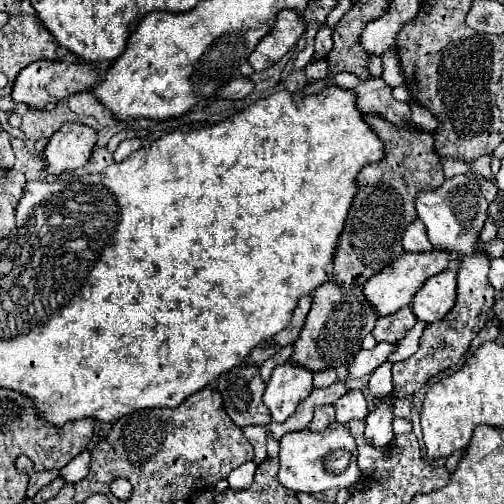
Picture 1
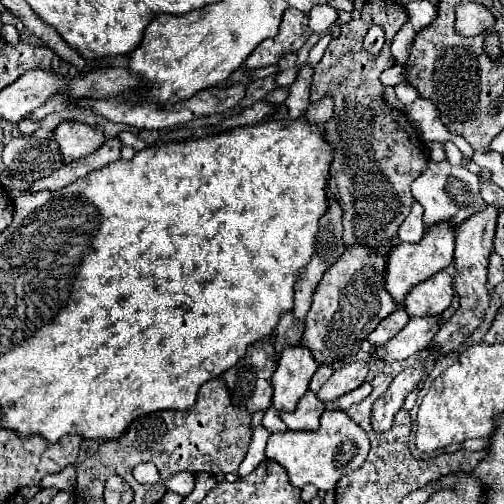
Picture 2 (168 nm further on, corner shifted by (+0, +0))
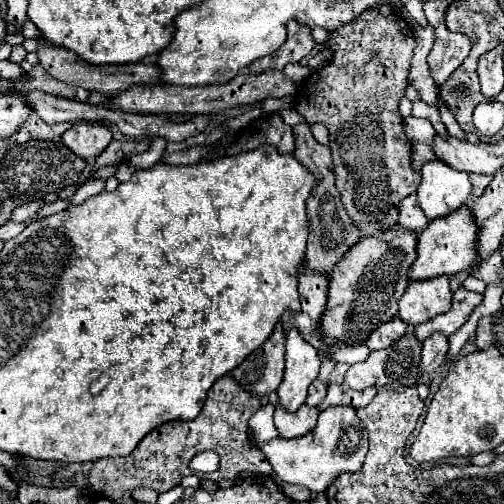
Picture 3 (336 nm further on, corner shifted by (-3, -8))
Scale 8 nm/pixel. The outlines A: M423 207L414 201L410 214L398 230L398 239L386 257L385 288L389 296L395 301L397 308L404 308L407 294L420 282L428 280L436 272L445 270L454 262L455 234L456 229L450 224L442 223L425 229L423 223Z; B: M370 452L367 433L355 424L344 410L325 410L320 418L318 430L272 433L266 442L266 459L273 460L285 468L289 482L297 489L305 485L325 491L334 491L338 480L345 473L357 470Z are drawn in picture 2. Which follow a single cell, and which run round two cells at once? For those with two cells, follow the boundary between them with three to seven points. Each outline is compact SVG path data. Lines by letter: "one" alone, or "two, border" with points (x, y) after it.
A: two, border (426, 229), (420, 240), (415, 243), (397, 242)
B: one

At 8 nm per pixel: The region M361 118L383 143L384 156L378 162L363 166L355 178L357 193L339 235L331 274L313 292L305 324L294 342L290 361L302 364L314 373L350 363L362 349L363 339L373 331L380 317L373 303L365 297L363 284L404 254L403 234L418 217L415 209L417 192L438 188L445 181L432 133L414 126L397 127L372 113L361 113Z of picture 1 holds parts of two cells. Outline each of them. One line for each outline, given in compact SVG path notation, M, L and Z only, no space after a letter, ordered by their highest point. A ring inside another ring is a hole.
M361 113L361 118L383 143L384 156L378 162L363 166L355 178L357 193L339 235L331 274L339 285L363 287L373 274L404 254L403 234L412 220L418 217L415 209L417 192L438 188L445 177L432 133L414 126L397 127L372 113Z
M330 274L312 294L312 305L299 338L294 342L290 361L302 364L314 373L348 364L362 349L363 339L373 331L379 317L373 303L365 297L362 286L339 285Z

